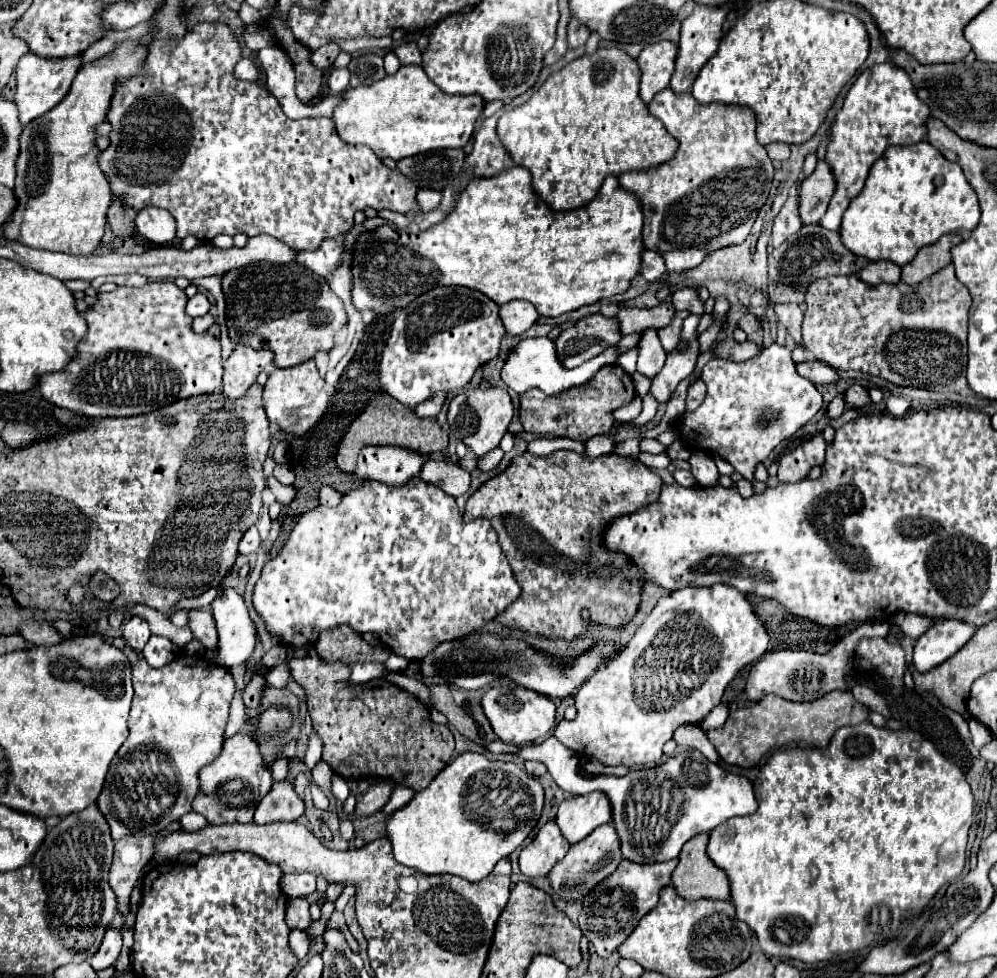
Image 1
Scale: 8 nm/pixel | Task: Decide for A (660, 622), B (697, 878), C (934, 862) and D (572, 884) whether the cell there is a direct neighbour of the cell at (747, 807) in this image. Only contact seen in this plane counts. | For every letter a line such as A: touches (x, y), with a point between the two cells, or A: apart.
A: touches (565, 746)
B: touches (690, 839)
C: touches (741, 815)
D: touches (619, 838)

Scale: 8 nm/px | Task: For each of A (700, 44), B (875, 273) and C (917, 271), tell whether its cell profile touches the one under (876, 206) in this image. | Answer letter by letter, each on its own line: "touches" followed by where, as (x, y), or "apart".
A: apart
B: touches (886, 260)
C: touches (931, 244)

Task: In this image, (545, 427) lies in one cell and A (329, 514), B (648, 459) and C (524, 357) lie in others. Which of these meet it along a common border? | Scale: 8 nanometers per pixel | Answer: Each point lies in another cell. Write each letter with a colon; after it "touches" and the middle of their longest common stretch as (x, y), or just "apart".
A: apart
B: apart
C: touches (570, 387)

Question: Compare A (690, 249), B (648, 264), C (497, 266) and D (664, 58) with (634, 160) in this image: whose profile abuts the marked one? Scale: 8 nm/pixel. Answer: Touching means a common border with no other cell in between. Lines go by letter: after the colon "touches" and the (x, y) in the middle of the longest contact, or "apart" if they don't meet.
A: touches (668, 132)
B: apart
C: touches (547, 202)
D: touches (639, 83)

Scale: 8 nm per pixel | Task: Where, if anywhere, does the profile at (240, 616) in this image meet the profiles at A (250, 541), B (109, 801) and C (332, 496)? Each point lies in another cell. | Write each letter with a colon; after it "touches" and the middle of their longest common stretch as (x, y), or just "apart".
A: apart
B: touches (220, 665)
C: apart

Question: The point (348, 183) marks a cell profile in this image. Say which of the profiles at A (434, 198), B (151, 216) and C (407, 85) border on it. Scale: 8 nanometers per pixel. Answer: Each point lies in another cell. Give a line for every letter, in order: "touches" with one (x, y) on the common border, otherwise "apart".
A: touches (417, 201)
B: touches (167, 211)
C: touches (352, 143)

